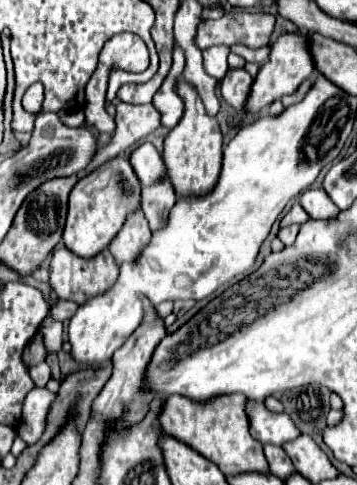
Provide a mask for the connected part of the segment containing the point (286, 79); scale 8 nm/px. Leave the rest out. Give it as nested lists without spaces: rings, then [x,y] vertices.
[[[299,32],[279,36],[279,40],[271,46],[269,60],[261,66],[259,74],[255,76],[255,82],[251,86],[251,92],[247,96],[247,104],[245,104],[243,112],[241,114],[235,114],[235,116],[229,116],[227,118],[227,126],[231,130],[237,130],[237,128],[245,126],[247,122],[259,118],[267,106],[271,106],[275,100],[279,100],[279,98],[295,92],[299,88],[299,84],[303,80],[307,80],[313,72],[315,72],[315,68],[313,68],[313,60],[311,60],[311,54],[309,54],[305,36],[299,34]]]

